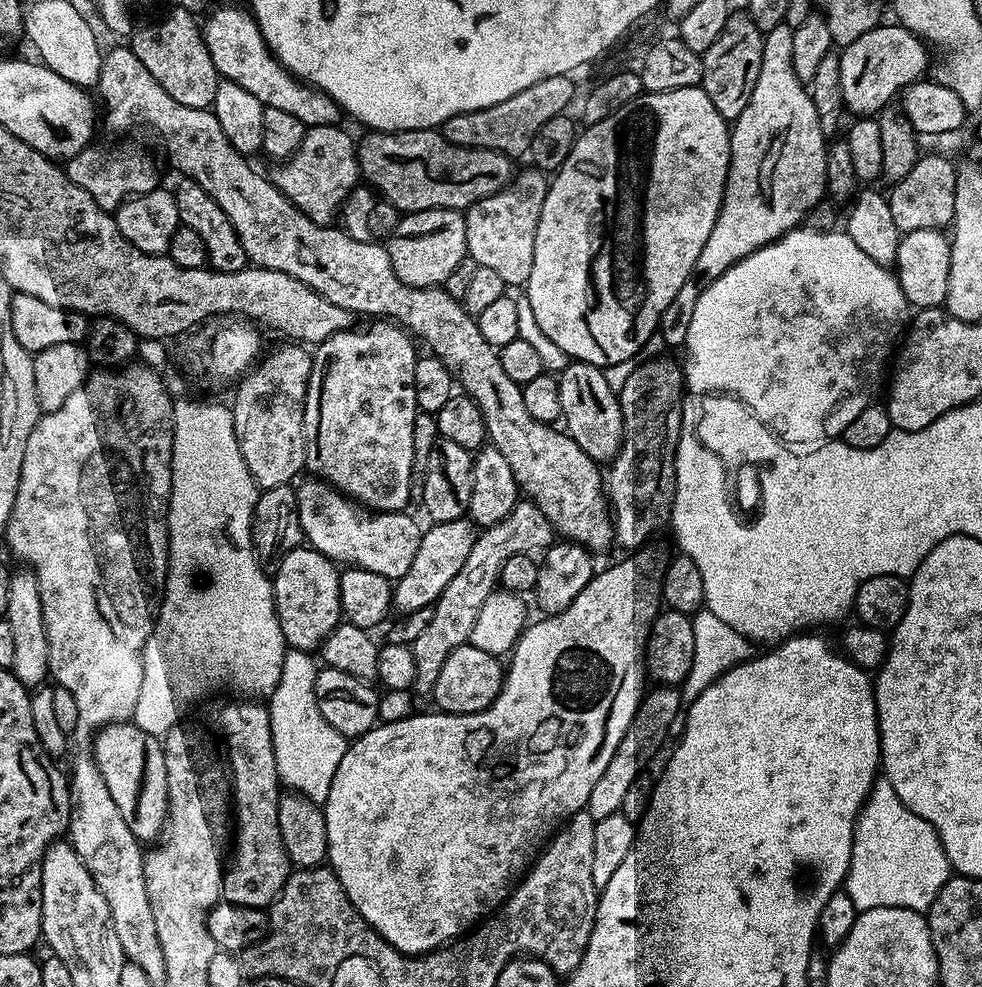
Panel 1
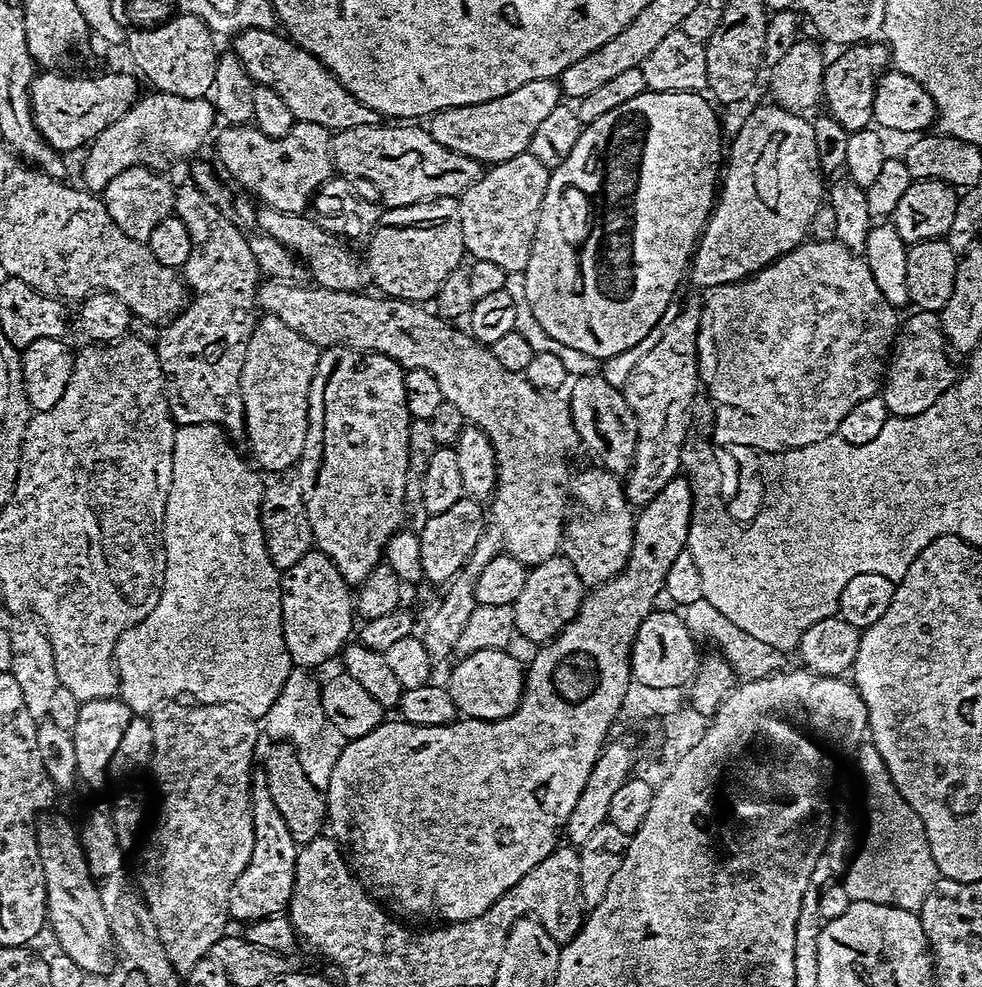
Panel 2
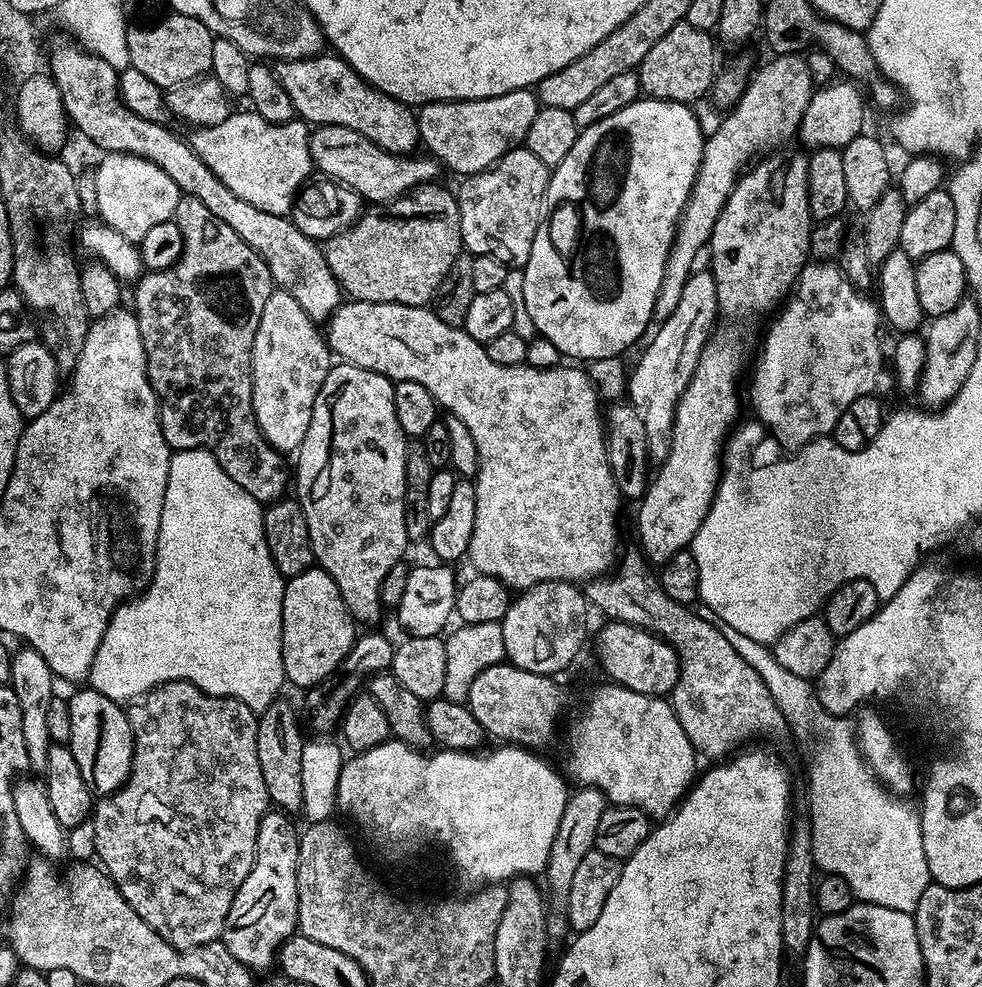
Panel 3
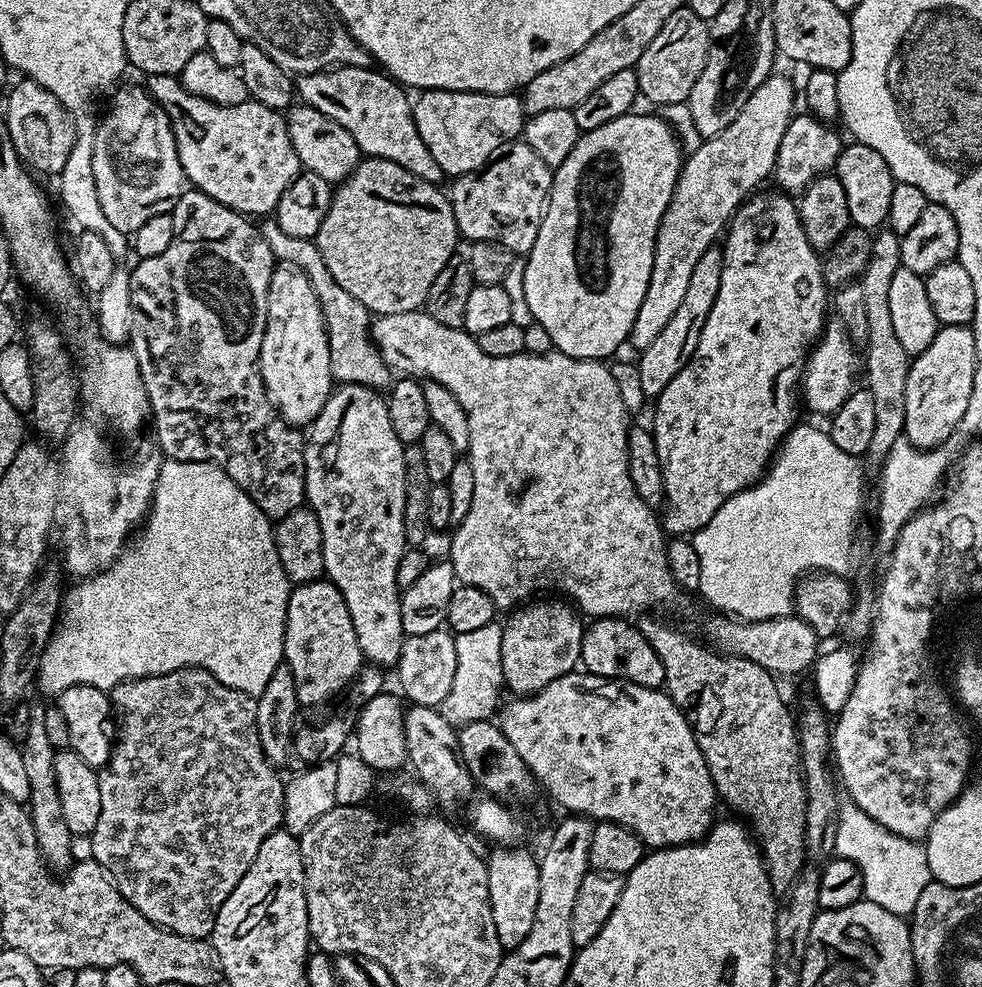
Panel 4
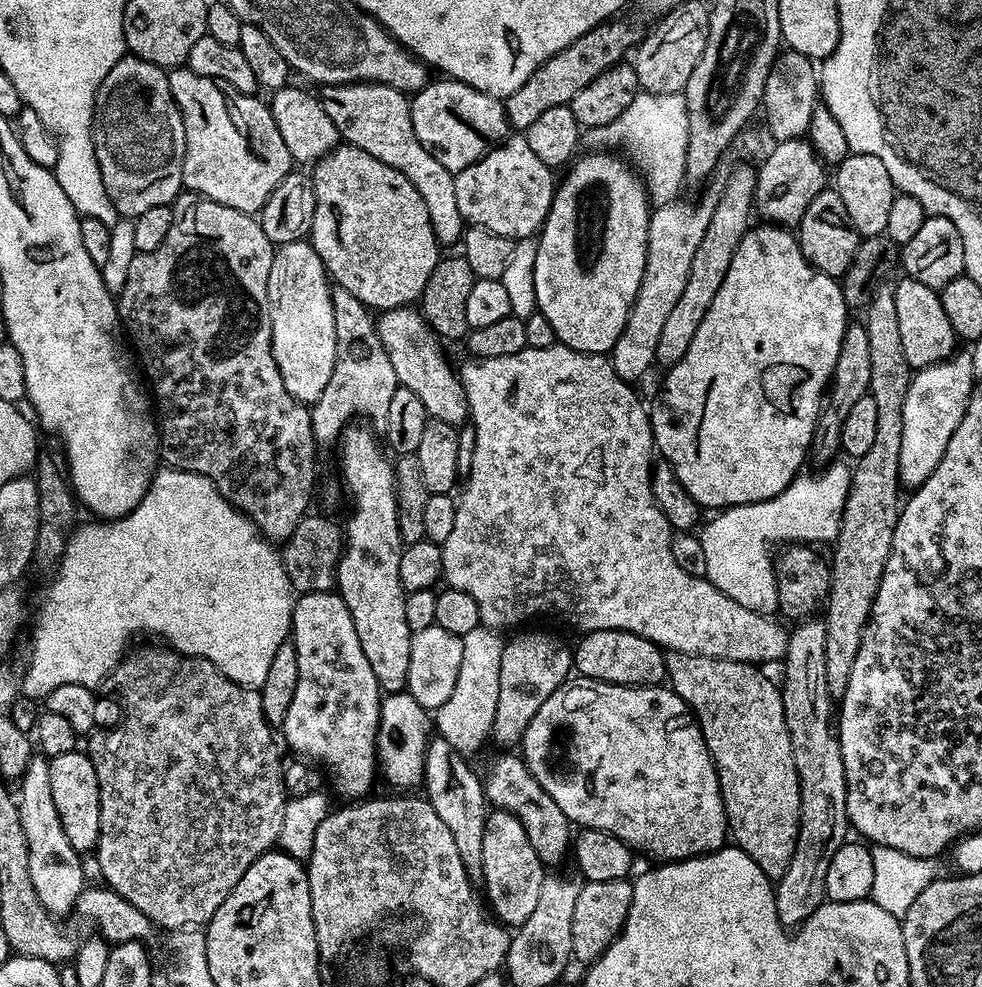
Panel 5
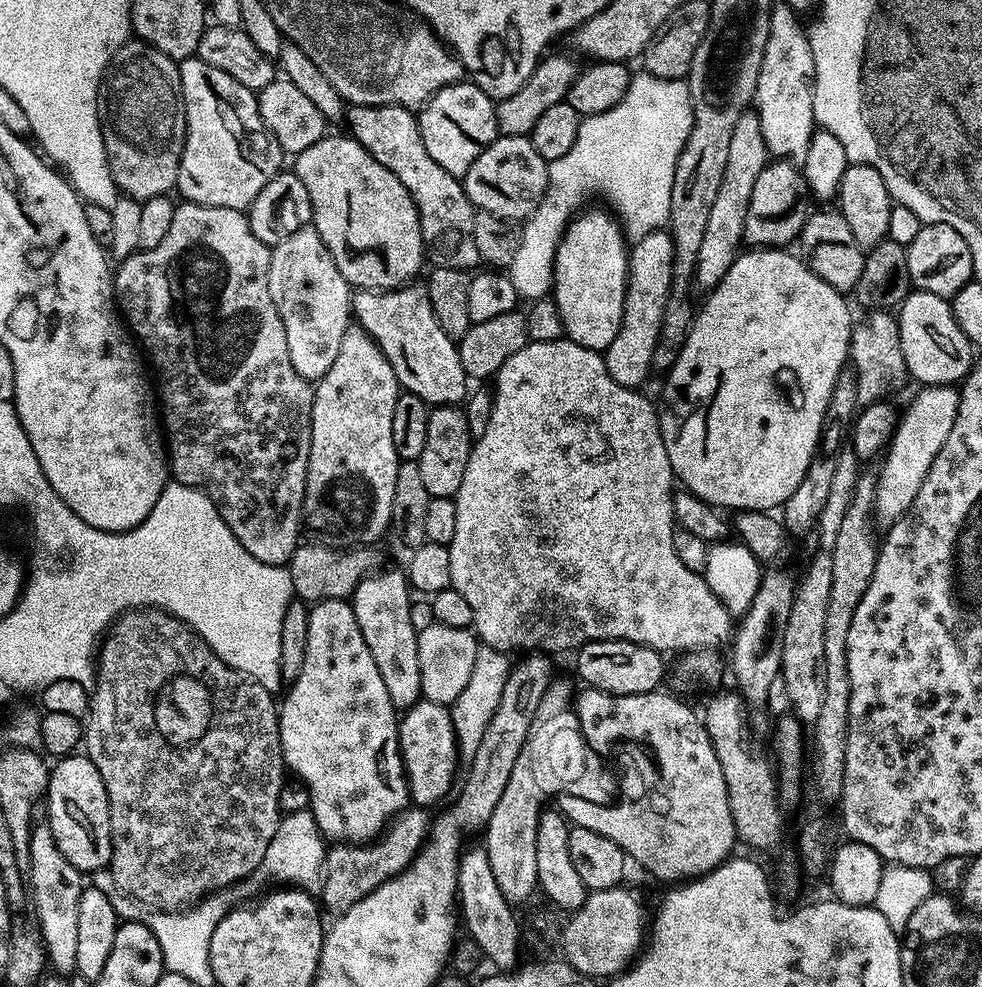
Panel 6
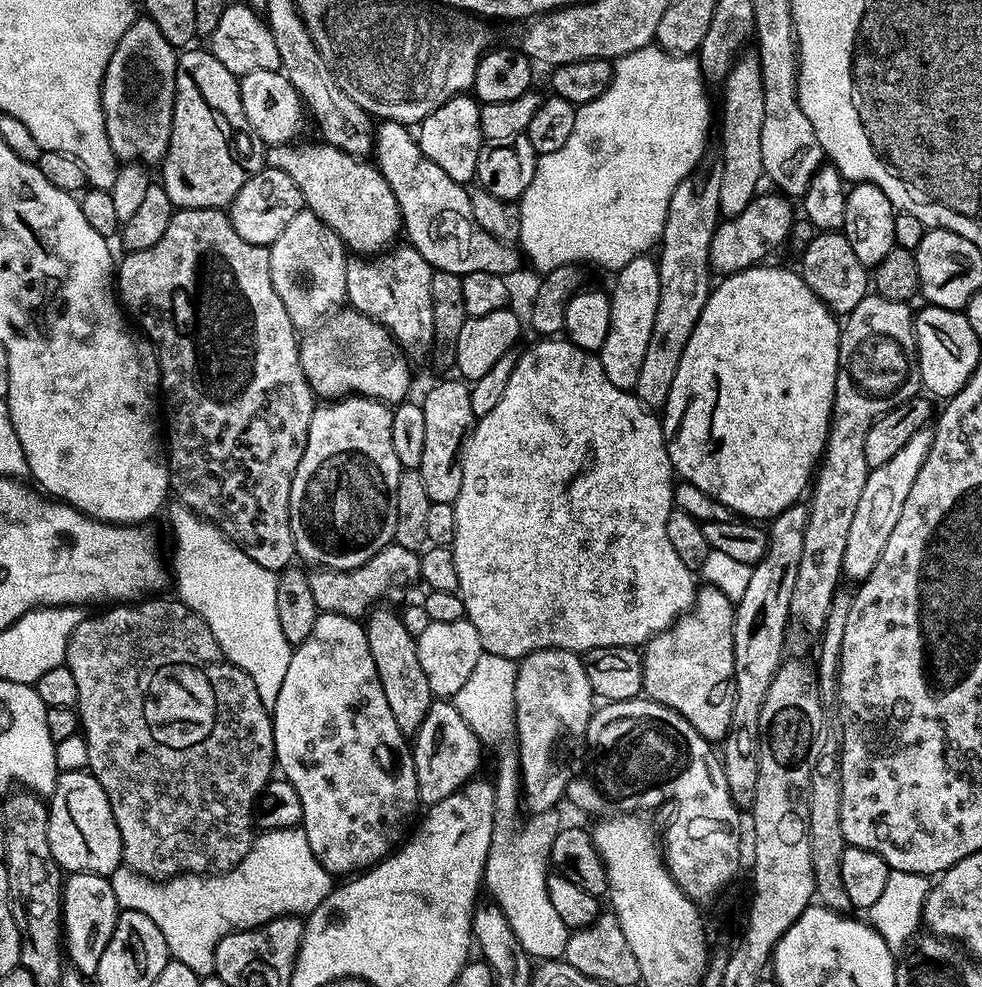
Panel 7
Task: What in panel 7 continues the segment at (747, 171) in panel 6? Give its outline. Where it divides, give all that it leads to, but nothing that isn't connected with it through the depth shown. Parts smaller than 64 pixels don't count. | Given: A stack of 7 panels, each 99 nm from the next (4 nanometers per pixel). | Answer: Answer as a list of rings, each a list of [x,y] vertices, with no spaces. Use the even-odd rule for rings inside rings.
[[[744,54],[733,64],[728,79],[722,85],[724,113],[718,116],[722,160],[722,187],[718,194],[721,217],[731,218],[752,207],[758,195],[760,180],[765,179],[762,166],[762,118],[766,118],[766,98],[759,55]]]

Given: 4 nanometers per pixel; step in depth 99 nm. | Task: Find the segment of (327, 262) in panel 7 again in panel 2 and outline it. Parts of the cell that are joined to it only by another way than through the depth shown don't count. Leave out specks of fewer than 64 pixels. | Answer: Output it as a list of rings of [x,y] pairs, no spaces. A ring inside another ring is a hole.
[[[264,314],[257,319],[250,346],[246,346],[240,379],[246,441],[257,469],[265,473],[284,472],[299,465],[306,446],[310,386],[321,351],[317,344],[302,338],[298,330],[290,330],[282,318]]]

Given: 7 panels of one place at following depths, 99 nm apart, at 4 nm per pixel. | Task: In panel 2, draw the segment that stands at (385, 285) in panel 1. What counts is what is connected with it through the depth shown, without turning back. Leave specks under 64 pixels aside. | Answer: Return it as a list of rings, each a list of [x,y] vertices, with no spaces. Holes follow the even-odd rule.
[[[257,207],[256,224],[261,233],[274,238],[282,246],[286,246],[294,253],[297,260],[304,265],[307,275],[313,276],[315,283],[322,288],[329,288],[335,292],[355,292],[361,286],[362,268],[355,256],[347,248],[345,241],[332,232],[322,230],[311,218],[311,215],[286,214],[273,208]],[[599,466],[591,467],[582,469],[577,476],[575,473],[570,492],[575,507],[576,504],[580,507],[580,513],[565,523],[564,541],[560,544],[560,552],[572,563],[588,590],[610,582],[616,573],[624,570],[634,546],[636,529],[634,508],[628,503],[621,477]]]

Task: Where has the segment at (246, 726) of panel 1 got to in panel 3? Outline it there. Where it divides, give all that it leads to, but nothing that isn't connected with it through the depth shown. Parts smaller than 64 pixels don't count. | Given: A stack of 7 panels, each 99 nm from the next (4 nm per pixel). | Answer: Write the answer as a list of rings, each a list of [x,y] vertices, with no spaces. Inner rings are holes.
[[[269,810],[260,819],[256,861],[246,874],[246,882],[234,894],[230,914],[222,933],[222,942],[247,968],[273,967],[277,952],[297,931],[298,925],[298,846],[300,832],[292,825],[293,817],[279,810]]]

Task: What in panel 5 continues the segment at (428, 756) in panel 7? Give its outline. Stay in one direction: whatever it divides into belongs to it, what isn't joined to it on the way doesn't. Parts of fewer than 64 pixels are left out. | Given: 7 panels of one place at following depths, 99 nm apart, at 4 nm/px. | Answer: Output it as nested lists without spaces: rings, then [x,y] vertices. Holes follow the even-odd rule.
[[[408,691],[390,692],[380,702],[380,729],[376,735],[376,763],[381,777],[384,776],[396,790],[416,790],[424,782],[424,763],[429,740],[434,736],[434,720],[429,709],[418,706]]]

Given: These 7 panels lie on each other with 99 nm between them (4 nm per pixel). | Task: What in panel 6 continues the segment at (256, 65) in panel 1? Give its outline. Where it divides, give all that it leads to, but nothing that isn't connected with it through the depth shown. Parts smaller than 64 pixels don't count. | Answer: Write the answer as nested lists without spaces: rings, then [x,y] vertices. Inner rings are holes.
[[[353,104],[346,112],[347,124],[351,136],[369,154],[378,158],[378,162],[382,162],[382,166],[386,166],[386,170],[390,170],[390,174],[394,174],[398,182],[406,186],[406,190],[410,190],[410,198],[414,198],[414,206],[418,210],[424,247],[431,263],[441,268],[475,269],[481,259],[472,237],[472,203],[464,193],[463,183],[442,170],[434,158],[430,158],[422,142],[419,119],[413,109],[393,104]]]

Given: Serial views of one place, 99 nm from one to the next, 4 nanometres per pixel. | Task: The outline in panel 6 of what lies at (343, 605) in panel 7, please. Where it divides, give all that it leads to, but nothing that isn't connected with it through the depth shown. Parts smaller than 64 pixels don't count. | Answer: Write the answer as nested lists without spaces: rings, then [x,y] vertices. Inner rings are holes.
[[[307,542],[301,543],[296,549],[294,550],[294,554],[291,558],[288,559],[287,562],[287,570],[290,574],[290,578],[292,579],[292,591],[295,593],[299,599],[305,602],[319,602],[321,600],[348,600],[351,597],[353,590],[358,586],[358,582],[364,579],[365,576],[369,575],[377,567],[376,564],[380,560],[380,556],[375,551],[377,550],[375,547],[372,546],[333,546],[331,543],[328,542],[316,542],[320,544],[307,544]]]

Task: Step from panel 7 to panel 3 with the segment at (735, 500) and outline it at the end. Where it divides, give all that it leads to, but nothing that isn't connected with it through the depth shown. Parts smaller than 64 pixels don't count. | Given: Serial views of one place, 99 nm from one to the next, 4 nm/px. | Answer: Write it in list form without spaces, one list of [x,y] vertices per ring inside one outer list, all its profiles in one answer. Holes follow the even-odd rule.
[[[776,150],[757,159],[750,170],[745,171],[734,186],[718,222],[714,222],[710,241],[710,271],[718,290],[721,317],[748,320],[763,312],[771,313],[792,291],[800,271],[809,263],[808,243],[814,221],[808,201],[808,156],[803,151],[784,151]],[[719,332],[709,339],[708,345],[702,350],[698,366],[678,402],[670,454],[659,465],[657,472],[660,473],[651,477],[644,496],[638,501],[638,544],[649,565],[665,564],[674,558],[674,554],[685,551],[698,534],[715,500],[721,476],[722,449],[726,437],[737,423],[736,415],[740,412],[742,392],[736,389],[736,379],[744,368],[743,342],[732,340],[728,332]]]

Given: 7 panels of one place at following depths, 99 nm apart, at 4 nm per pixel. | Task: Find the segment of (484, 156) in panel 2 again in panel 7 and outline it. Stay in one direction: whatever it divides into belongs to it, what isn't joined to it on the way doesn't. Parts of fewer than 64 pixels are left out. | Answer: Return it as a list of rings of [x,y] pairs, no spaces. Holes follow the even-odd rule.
[[[475,95],[455,96],[419,121],[418,143],[426,158],[430,158],[434,166],[442,166],[442,170],[446,170],[454,182],[463,185],[475,181],[480,150],[486,144],[480,129],[480,105]]]

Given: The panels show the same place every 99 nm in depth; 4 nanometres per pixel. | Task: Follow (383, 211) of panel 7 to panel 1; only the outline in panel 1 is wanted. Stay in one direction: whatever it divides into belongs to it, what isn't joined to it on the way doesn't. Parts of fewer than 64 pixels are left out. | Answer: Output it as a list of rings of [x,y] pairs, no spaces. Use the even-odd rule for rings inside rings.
[[[431,208],[399,217],[396,229],[386,240],[394,274],[415,288],[439,288],[450,278],[454,266],[468,256],[464,212],[454,208]]]

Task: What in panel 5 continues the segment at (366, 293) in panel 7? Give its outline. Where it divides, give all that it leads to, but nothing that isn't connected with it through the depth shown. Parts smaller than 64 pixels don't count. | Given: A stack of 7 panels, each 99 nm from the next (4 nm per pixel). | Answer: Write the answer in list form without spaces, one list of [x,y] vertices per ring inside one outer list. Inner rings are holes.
[[[415,307],[389,308],[379,313],[376,333],[394,366],[397,385],[418,394],[422,406],[426,406],[429,417],[447,424],[461,425],[469,419],[468,399],[464,383],[457,369],[444,357],[441,341],[429,328],[423,315]]]

